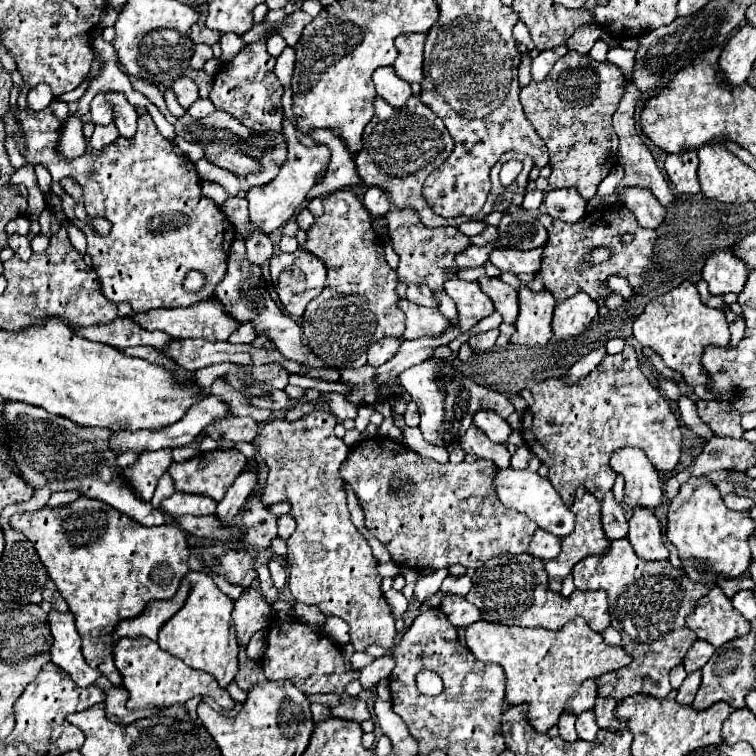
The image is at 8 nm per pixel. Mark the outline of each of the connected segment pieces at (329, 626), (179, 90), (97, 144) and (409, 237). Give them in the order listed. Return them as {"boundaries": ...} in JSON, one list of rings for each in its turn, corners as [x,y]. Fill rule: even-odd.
{"boundaries":[[[[330,616],[326,620],[326,626],[324,626],[324,632],[340,646],[348,644],[348,624],[342,620],[342,618],[336,618],[336,616]]],[[[180,76],[174,84],[172,84],[172,90],[176,92],[176,98],[180,102],[180,106],[184,110],[190,108],[192,102],[196,102],[198,98],[198,86],[194,84],[194,80],[190,80],[188,76]]],[[[110,122],[108,126],[96,126],[94,136],[90,138],[90,148],[102,150],[104,146],[112,144],[118,136],[120,136],[120,132],[118,132],[118,128],[116,128],[116,124],[114,124],[114,122]]],[[[390,210],[384,216],[390,232],[390,242],[394,252],[400,256],[398,262],[398,280],[404,284],[426,284],[434,293],[439,302],[438,309],[448,320],[456,324],[458,321],[457,310],[453,300],[444,291],[443,285],[446,280],[454,278],[453,270],[458,270],[454,256],[458,252],[464,252],[468,248],[468,236],[458,234],[456,228],[452,226],[442,226],[442,228],[426,228],[418,214],[414,210]]]]}

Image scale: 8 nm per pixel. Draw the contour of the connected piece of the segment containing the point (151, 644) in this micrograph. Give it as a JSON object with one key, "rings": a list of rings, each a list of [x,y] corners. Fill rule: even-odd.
{"rings":[[[144,636],[140,638],[120,638],[114,648],[114,662],[116,668],[122,674],[122,684],[128,690],[130,698],[126,702],[128,710],[148,708],[148,706],[174,706],[184,704],[192,696],[210,696],[220,708],[230,712],[234,708],[234,700],[230,698],[228,690],[222,690],[218,682],[208,676],[208,672],[198,672],[184,662],[180,662],[176,656],[168,654],[158,646],[158,642],[148,640]]]}

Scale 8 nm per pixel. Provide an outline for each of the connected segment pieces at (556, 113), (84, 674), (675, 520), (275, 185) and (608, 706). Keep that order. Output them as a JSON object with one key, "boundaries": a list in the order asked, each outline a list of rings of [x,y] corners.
{"boundaries":[[[[568,52],[560,58],[542,82],[530,82],[520,90],[526,118],[534,124],[550,152],[550,186],[578,188],[584,200],[594,198],[598,184],[616,164],[618,138],[612,128],[612,114],[624,94],[622,70],[614,64],[596,64],[590,56]]],[[[52,608],[48,612],[48,622],[50,622],[52,636],[54,636],[52,662],[60,666],[62,670],[66,670],[80,688],[94,684],[100,674],[94,672],[82,656],[82,642],[74,626],[74,614],[58,612]]],[[[690,478],[682,484],[676,498],[668,504],[668,540],[676,546],[680,560],[696,560],[698,566],[708,572],[714,582],[716,576],[738,578],[752,560],[748,548],[748,536],[754,530],[754,522],[748,512],[732,512],[724,506],[716,486],[700,478]]],[[[284,116],[284,122],[282,122],[282,128],[284,128],[284,136],[286,136],[288,154],[280,174],[274,178],[274,182],[270,182],[266,186],[250,188],[248,194],[246,194],[248,210],[250,210],[248,220],[254,228],[260,228],[264,234],[272,234],[274,230],[282,228],[296,214],[296,210],[304,204],[308,190],[316,184],[318,172],[330,162],[328,146],[320,144],[320,146],[306,148],[304,144],[300,144],[296,130],[286,116]]],[[[598,698],[596,700],[596,706],[594,706],[594,714],[596,714],[596,720],[598,720],[598,726],[604,728],[604,730],[622,730],[624,728],[624,722],[618,722],[614,718],[614,708],[616,708],[616,702],[608,700],[608,698]]]]}

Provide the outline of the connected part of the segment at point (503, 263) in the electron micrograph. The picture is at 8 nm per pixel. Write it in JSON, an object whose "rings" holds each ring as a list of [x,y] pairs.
{"rings":[[[542,248],[536,250],[494,250],[492,252],[492,264],[498,266],[502,272],[512,272],[512,274],[536,274],[540,270],[540,258],[542,258]]]}

